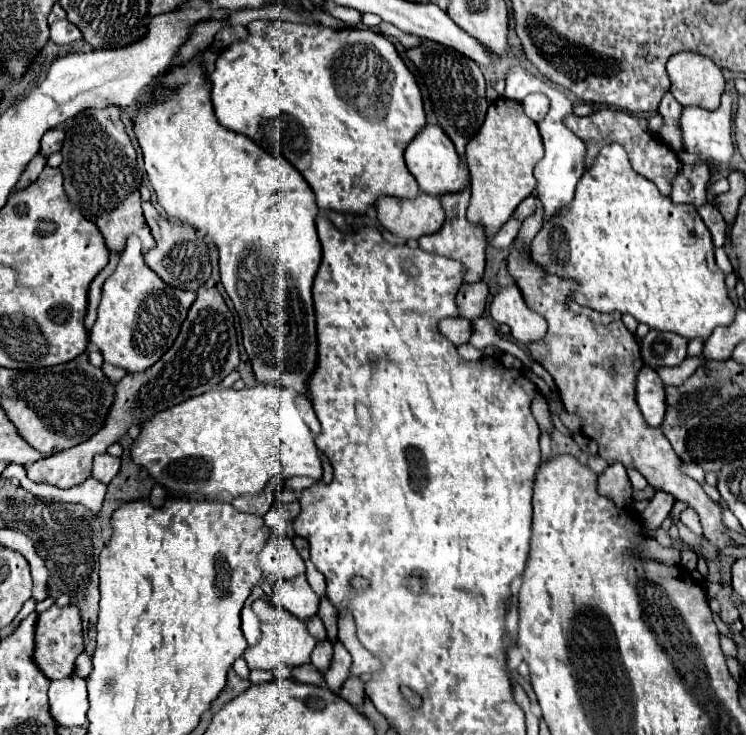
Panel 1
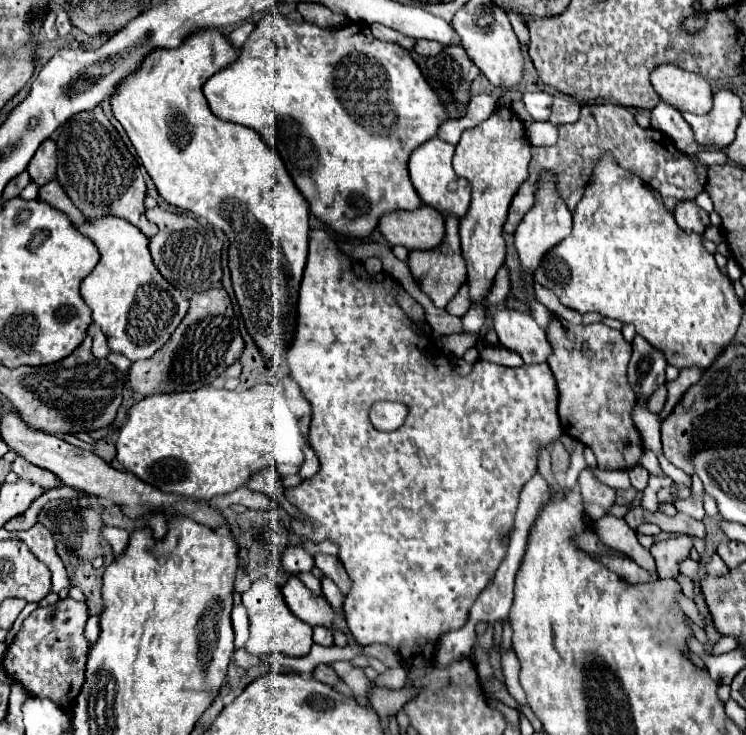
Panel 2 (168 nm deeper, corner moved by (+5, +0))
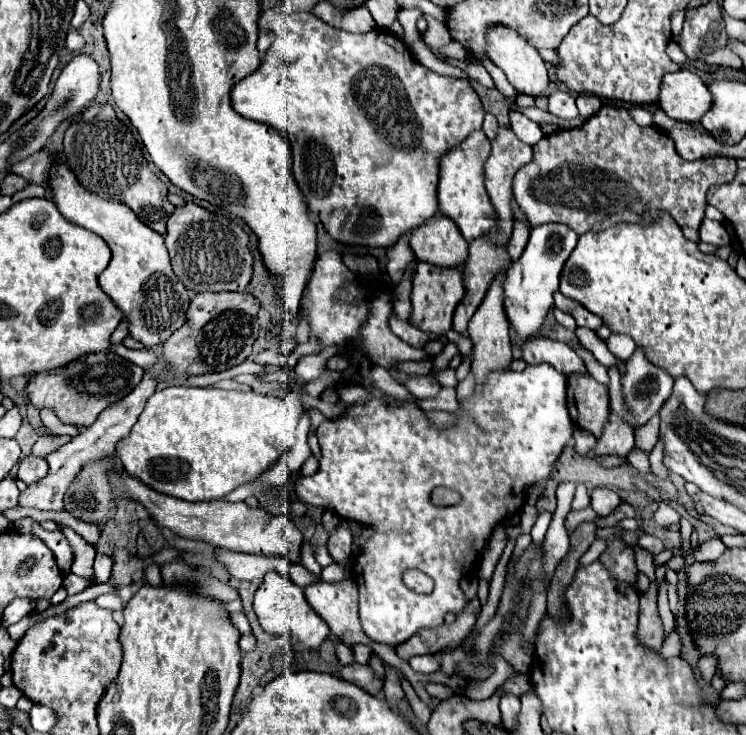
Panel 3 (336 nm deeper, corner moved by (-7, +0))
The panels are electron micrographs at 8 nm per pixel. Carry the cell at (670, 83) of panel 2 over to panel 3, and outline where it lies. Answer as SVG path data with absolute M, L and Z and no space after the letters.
M680 69L666 73L660 87L660 107L678 121L698 121L712 105L706 83L692 71Z

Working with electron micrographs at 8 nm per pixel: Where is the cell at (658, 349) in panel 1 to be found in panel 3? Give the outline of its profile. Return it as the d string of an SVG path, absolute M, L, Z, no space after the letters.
M636 349L634 355L632 355L632 359L626 361L626 373L620 377L620 383L622 383L624 405L626 405L626 411L628 411L626 423L628 423L632 429L640 429L642 425L648 423L648 419L650 419L652 415L658 413L658 409L662 407L662 403L670 397L674 379L672 379L666 371L662 371L660 367L652 365L652 363L644 357L644 351Z

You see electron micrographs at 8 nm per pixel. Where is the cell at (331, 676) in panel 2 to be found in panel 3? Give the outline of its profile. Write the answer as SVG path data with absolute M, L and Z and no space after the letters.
M352 663L348 667L342 667L342 679L362 687L364 691L372 693L372 695L378 695L384 687L384 681L382 677L378 677L370 665L360 665L360 663Z

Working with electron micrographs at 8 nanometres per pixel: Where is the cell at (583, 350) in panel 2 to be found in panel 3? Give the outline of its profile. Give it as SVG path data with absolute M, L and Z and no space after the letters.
M592 375L568 381L568 411L574 425L600 435L610 413L608 391Z

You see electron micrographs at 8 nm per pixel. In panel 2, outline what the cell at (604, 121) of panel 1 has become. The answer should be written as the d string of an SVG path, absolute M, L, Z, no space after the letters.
M586 103L582 105L580 119L576 123L560 125L558 127L560 137L554 147L534 147L532 149L532 161L530 161L530 177L524 185L520 185L518 193L512 199L512 207L508 213L508 219L504 223L506 233L514 233L522 217L528 213L528 209L534 205L534 189L536 189L536 173L540 169L554 171L558 175L558 191L562 199L566 201L568 209L574 211L576 203L580 201L584 187L592 175L592 169L604 149L612 151L616 161L626 167L628 171L636 173L644 183L648 183L654 191L662 195L664 205L672 211L674 205L680 199L694 199L706 185L706 167L696 167L692 163L690 155L684 155L682 151L676 151L672 147L672 141L648 127L642 129L634 115L614 103Z

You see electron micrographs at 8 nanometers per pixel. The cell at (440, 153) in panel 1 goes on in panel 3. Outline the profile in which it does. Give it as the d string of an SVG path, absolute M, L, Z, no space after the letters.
M474 131L468 139L440 159L440 183L438 183L438 205L440 213L456 223L466 241L482 237L486 231L496 227L496 211L488 199L484 187L484 163L490 155L490 141L484 131Z

